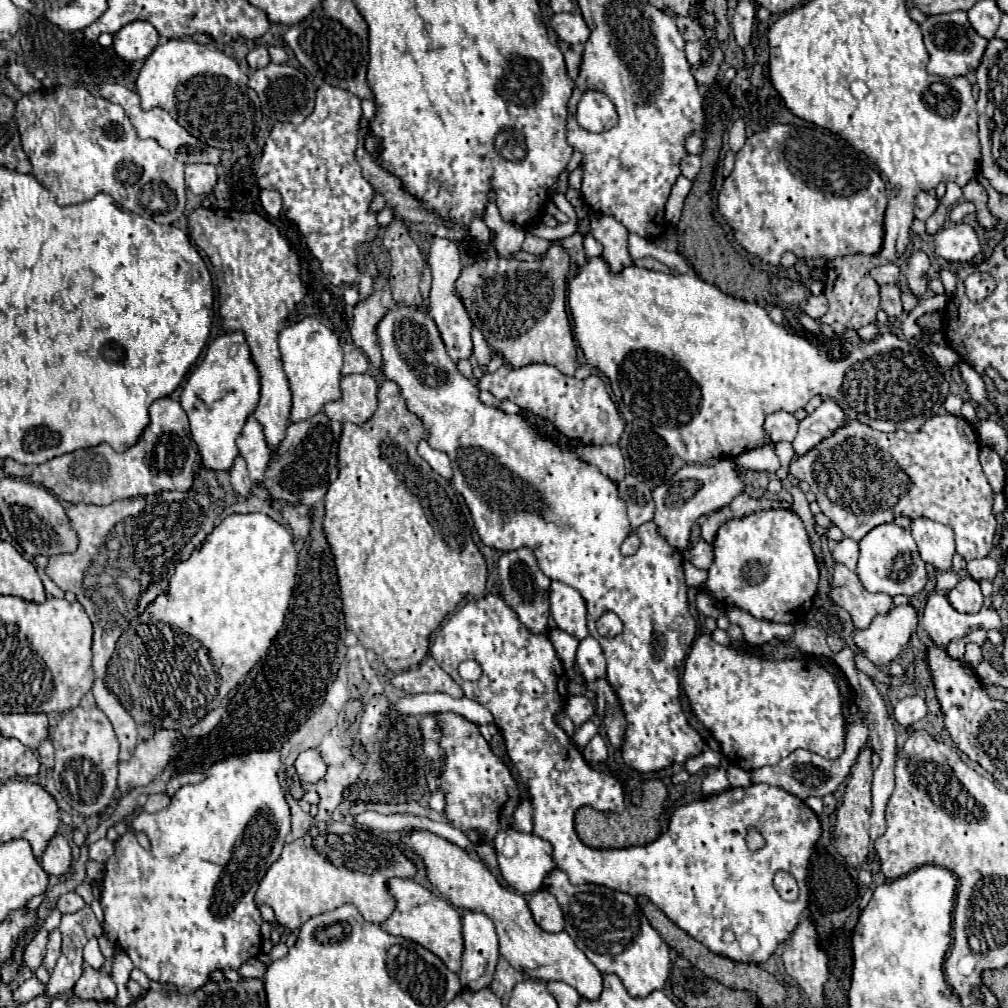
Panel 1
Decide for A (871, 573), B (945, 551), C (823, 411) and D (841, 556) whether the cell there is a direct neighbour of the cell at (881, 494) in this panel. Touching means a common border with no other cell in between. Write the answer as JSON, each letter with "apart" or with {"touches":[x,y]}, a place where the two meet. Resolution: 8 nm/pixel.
{"A":{"touches":[876,526]},"B":{"touches":[943,524]},"C":{"touches":[822,440]},"D":{"touches":[851,538]}}

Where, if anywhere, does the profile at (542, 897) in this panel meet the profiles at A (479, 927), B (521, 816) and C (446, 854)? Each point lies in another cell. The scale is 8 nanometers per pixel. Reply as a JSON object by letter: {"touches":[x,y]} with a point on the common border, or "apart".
{"A":"apart","B":"apart","C":{"touches":[536,922]}}

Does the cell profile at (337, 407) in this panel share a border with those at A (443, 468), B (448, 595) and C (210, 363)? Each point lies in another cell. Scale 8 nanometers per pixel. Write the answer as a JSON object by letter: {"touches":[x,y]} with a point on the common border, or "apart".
{"A":"apart","B":{"touches":[371,415]},"C":"apart"}

